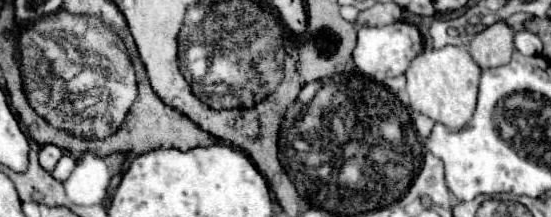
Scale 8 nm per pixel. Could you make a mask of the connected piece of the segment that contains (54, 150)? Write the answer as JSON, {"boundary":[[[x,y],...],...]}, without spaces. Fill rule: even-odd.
{"boundary":[[[47,144],[47,146],[43,146],[41,150],[39,150],[39,164],[47,170],[47,172],[53,172],[53,168],[55,168],[55,164],[57,164],[57,160],[63,156],[63,152],[57,148],[57,146],[53,146],[53,144]]]}

